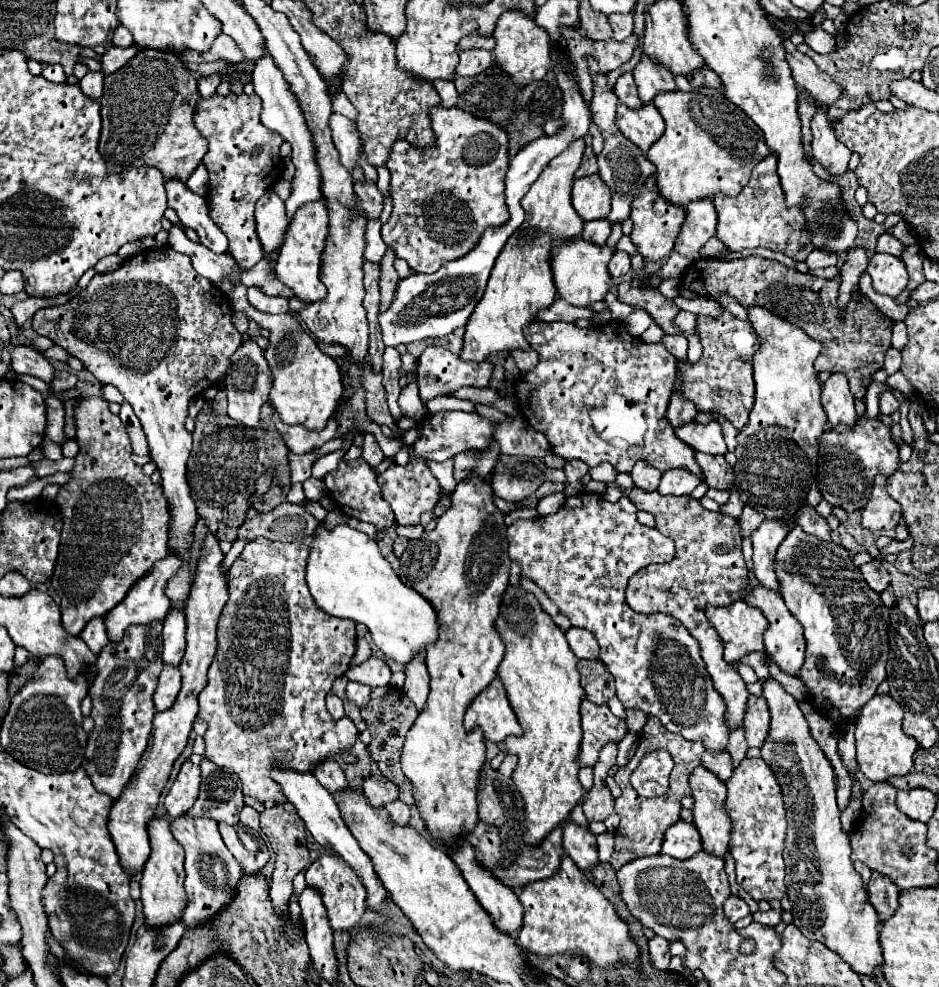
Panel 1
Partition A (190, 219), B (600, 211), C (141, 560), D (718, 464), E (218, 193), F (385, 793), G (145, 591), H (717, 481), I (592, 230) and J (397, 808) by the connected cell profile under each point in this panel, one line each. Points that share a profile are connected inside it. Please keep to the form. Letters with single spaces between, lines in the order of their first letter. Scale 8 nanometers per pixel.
A
B
C
D H
E
F
G
I
J

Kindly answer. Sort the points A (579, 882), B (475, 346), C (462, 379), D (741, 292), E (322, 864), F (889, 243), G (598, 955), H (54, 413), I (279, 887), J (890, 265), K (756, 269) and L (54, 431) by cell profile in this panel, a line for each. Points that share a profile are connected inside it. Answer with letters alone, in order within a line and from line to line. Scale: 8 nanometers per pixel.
A G
B
C
D K
E
F
H L
I
J

